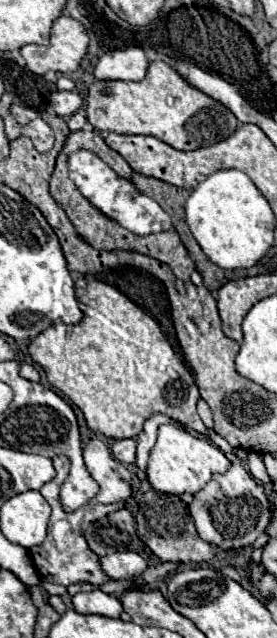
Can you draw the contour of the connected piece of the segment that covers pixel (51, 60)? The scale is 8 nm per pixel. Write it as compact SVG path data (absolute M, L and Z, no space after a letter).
M60 16L50 34L50 46L24 46L20 54L26 60L26 66L30 72L44 76L48 70L54 72L76 72L82 58L88 52L88 32L86 28L70 18L70 16Z

